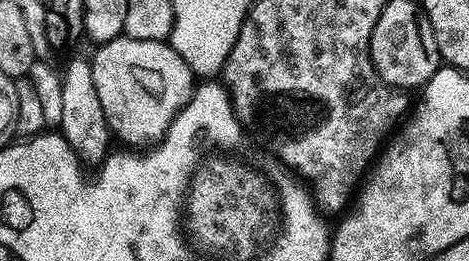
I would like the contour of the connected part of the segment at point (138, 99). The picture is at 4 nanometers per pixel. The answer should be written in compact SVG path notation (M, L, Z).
M122 33L118 39L100 44L96 50L91 55L91 73L95 77L95 93L99 93L99 105L103 105L110 132L133 149L145 149L156 144L165 136L175 116L189 103L195 90L193 70L168 42L160 39L130 39Z

